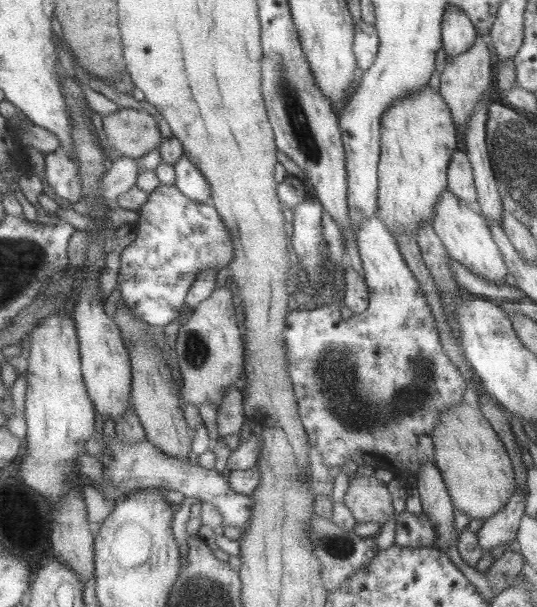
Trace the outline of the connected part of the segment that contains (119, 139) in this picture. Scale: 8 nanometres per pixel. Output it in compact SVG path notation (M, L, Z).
M128 107L102 118L104 131L119 156L144 158L163 141L158 120L151 112Z

